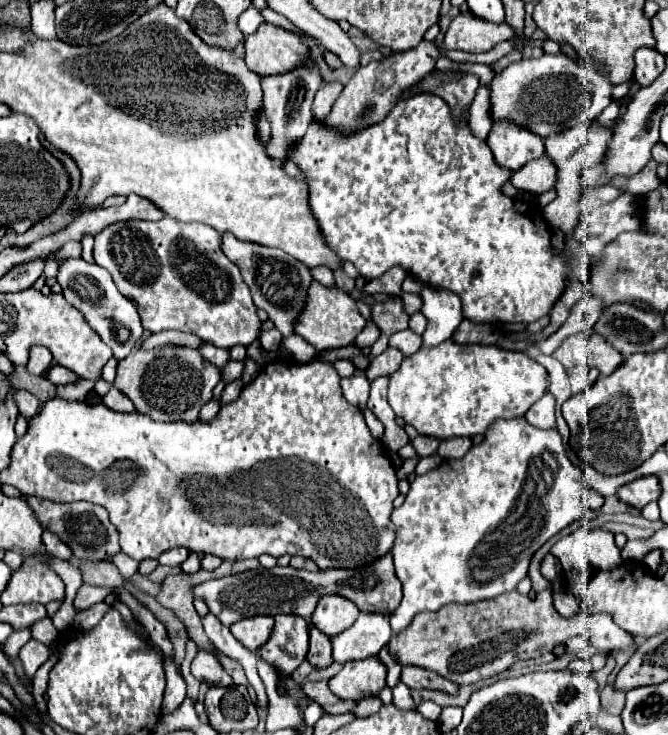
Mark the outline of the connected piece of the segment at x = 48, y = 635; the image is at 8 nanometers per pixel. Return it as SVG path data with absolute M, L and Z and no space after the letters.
M45 618L45 620L39 620L37 624L33 624L31 632L33 632L33 638L43 644L51 644L55 640L55 626L53 626L51 618Z

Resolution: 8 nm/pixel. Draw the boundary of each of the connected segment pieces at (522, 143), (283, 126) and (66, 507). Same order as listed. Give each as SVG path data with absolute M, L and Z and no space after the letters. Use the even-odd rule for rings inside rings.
M495 120L487 136L487 144L497 164L511 170L519 170L525 162L545 154L543 138L521 128L513 120Z
M311 60L309 64L297 66L291 72L283 72L277 76L265 76L263 78L263 106L271 120L271 142L267 144L267 154L275 160L285 160L287 146L293 144L293 140L299 140L301 134L305 134L313 114L311 114L311 102L315 92L321 88L323 76L319 66Z
M23 496L29 502L35 518L39 520L43 530L53 532L61 542L65 542L77 560L111 560L115 554L121 552L119 546L119 532L111 524L109 514L105 508L91 504L91 502L49 502L37 496Z

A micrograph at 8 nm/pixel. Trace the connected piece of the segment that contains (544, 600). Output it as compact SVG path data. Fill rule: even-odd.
M545 588L537 594L535 602L529 596L519 594L517 590L505 592L501 596L495 596L493 600L483 600L477 604L447 604L445 608L437 612L421 612L409 628L389 642L389 652L397 654L399 664L413 664L427 670L437 672L439 676L455 682L455 684L475 684L483 678L495 676L503 670L507 670L515 660L527 660L537 658L545 652L551 652L557 644L565 642L567 638L583 634L587 636L587 642L595 646L599 652L615 652L615 650L629 650L635 646L635 640L629 632L617 628L613 620L605 614L577 614L571 618L563 618L553 608L553 588Z

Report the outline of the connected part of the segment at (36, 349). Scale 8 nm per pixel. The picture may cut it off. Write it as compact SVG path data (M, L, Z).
M33 346L31 352L29 352L29 362L27 362L27 372L33 374L33 376L41 376L43 370L51 364L51 356L49 356L49 350L47 348L41 348L41 346Z

